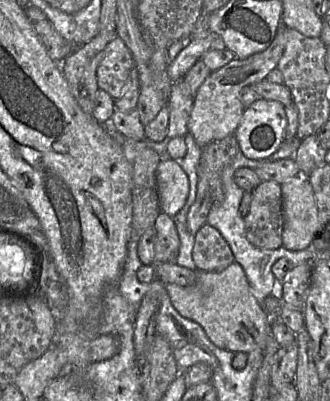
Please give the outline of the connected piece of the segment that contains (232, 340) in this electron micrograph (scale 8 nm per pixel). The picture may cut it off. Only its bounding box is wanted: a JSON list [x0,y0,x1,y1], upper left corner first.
[164,262,271,353]

